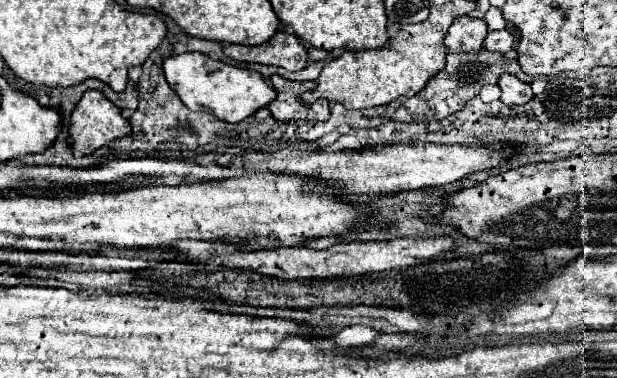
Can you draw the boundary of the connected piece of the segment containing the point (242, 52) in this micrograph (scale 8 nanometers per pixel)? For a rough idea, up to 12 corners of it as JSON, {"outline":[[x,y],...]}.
{"outline":[[275,32],[261,46],[225,44],[225,56],[297,72],[309,64],[303,42]]}

